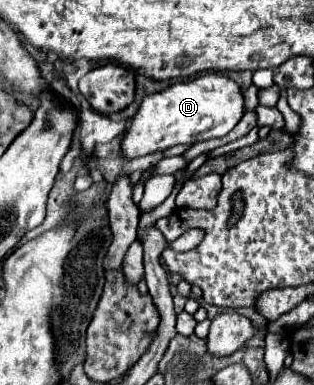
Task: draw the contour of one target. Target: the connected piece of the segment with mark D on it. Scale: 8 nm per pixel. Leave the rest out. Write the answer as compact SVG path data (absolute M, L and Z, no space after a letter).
M207 72L191 82L177 82L157 94L145 96L141 108L133 116L131 128L125 132L121 150L127 158L145 156L167 150L175 144L195 144L219 138L231 132L245 114L241 86L221 72Z

